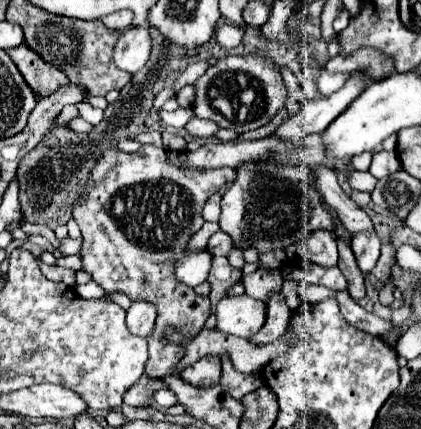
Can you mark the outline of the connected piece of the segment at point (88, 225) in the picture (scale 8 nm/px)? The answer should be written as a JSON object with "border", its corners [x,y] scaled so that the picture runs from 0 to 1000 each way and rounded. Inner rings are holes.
{"border":[[[335,340],[325,354],[302,359],[287,350],[249,350],[230,368],[230,382],[221,387],[211,420],[197,438],[192,462],[173,480],[173,508],[192,531],[197,545],[197,629],[221,643],[221,653],[249,676],[249,681],[292,681],[306,695],[340,695],[373,718],[373,751],[368,774],[354,788],[354,839],[344,848],[344,872],[359,881],[397,876],[401,862],[439,830],[420,802],[392,802],[382,793],[382,774],[392,765],[430,765],[439,783],[463,783],[487,746],[501,732],[501,709],[492,695],[468,690],[458,671],[425,662],[411,643],[411,615],[420,601],[439,597],[439,569],[444,559],[482,527],[477,490],[501,452],[511,452],[534,429],[549,429],[558,420],[553,392],[449,392],[439,378],[439,359],[368,345],[368,340]]]}

